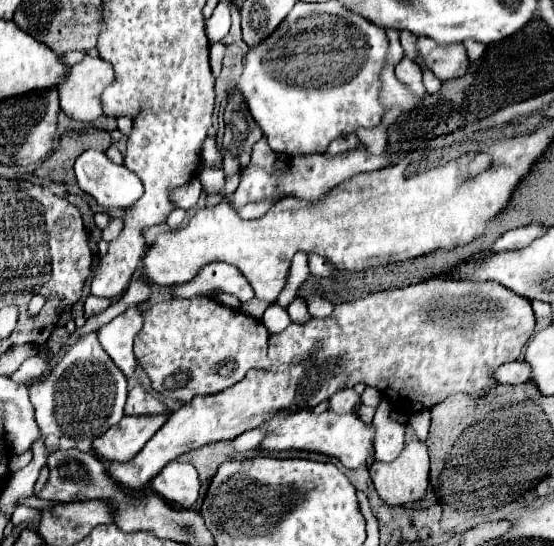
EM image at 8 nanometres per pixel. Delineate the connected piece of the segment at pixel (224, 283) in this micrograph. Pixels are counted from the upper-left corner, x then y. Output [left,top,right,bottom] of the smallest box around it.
[169,263,253,303]

